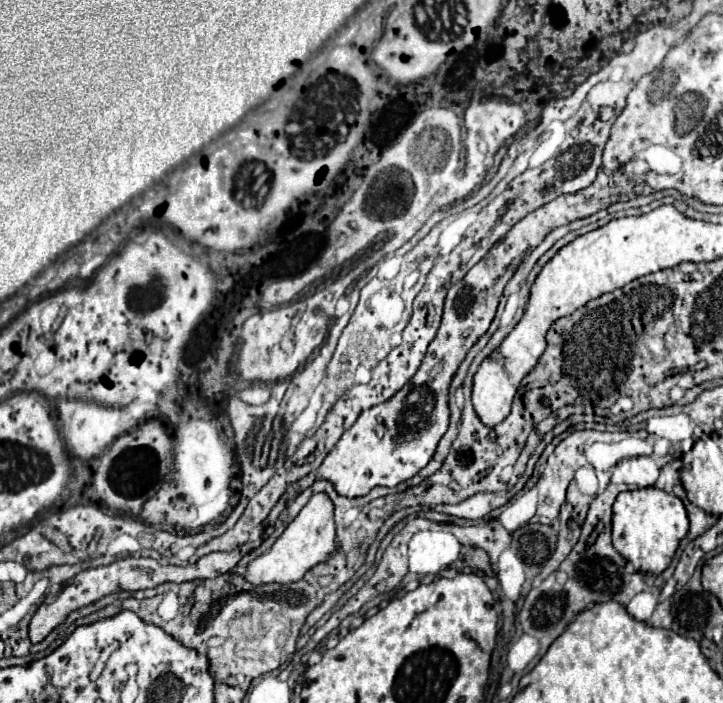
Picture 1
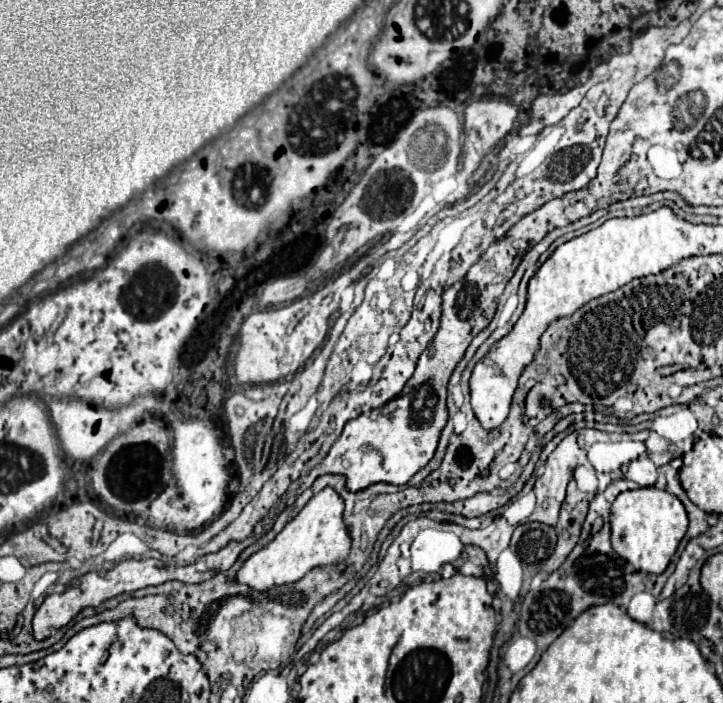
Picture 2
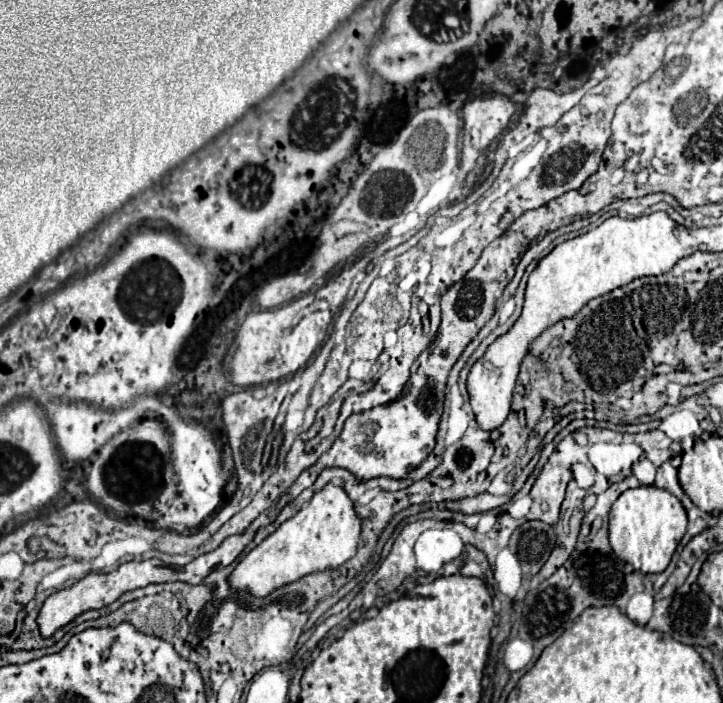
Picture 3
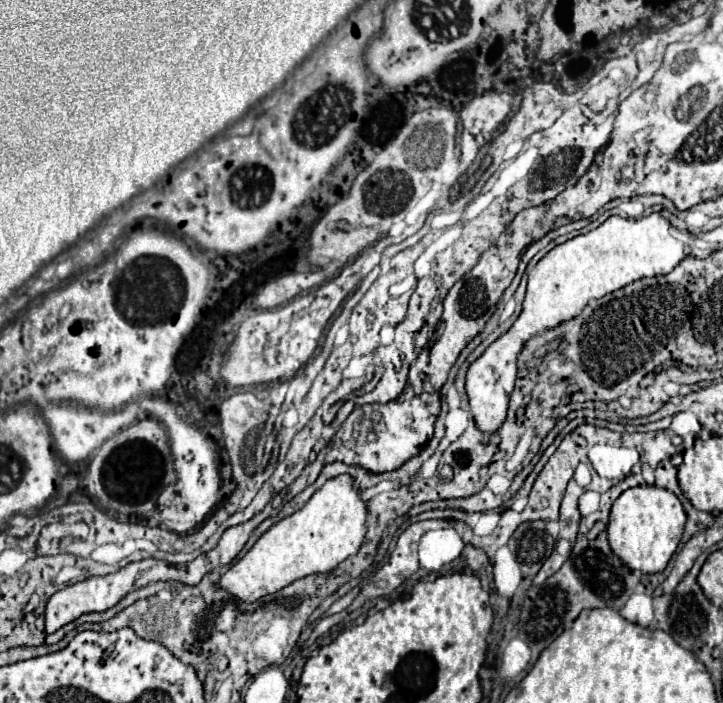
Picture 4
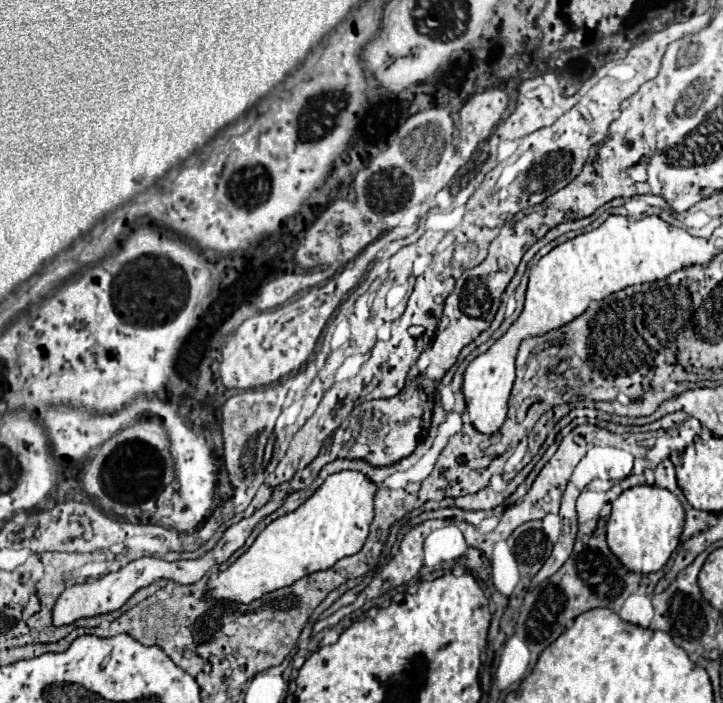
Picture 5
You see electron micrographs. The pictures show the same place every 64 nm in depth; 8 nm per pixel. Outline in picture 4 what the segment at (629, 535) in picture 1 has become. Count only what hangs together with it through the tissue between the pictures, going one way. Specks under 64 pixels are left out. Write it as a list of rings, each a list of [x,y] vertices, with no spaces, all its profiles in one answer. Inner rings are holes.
[[[636,486],[620,494],[620,498],[612,504],[610,522],[608,522],[608,542],[612,552],[630,568],[640,570],[644,574],[662,572],[676,552],[682,530],[686,524],[686,512],[680,504],[680,500],[656,486]]]

